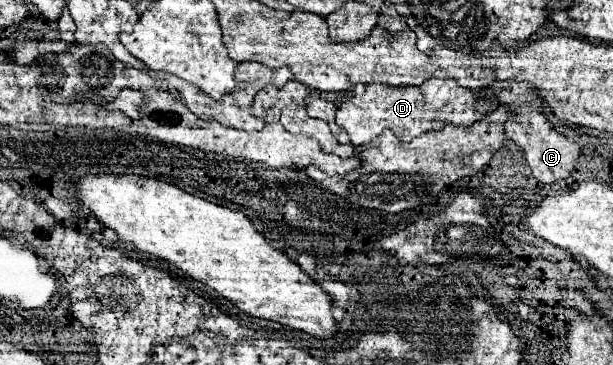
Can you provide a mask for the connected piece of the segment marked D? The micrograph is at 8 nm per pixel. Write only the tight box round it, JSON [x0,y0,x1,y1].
[335,80,487,146]

